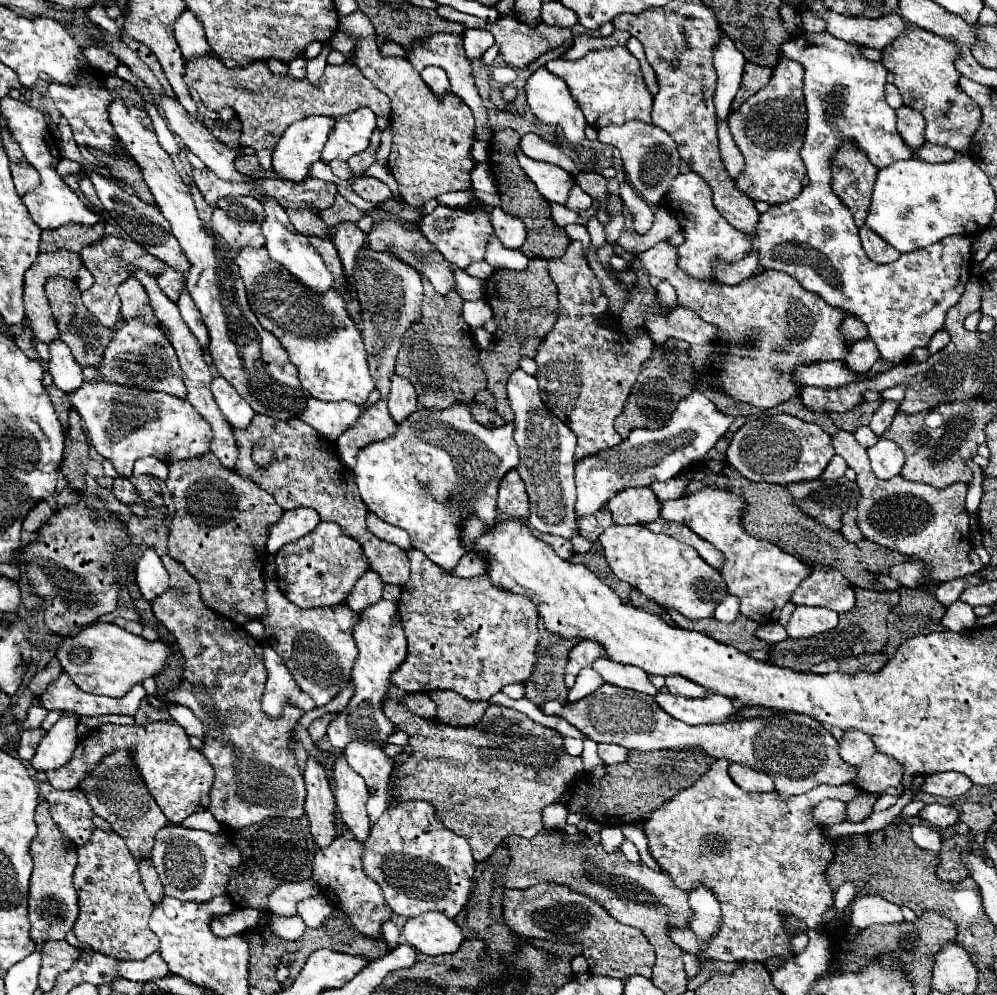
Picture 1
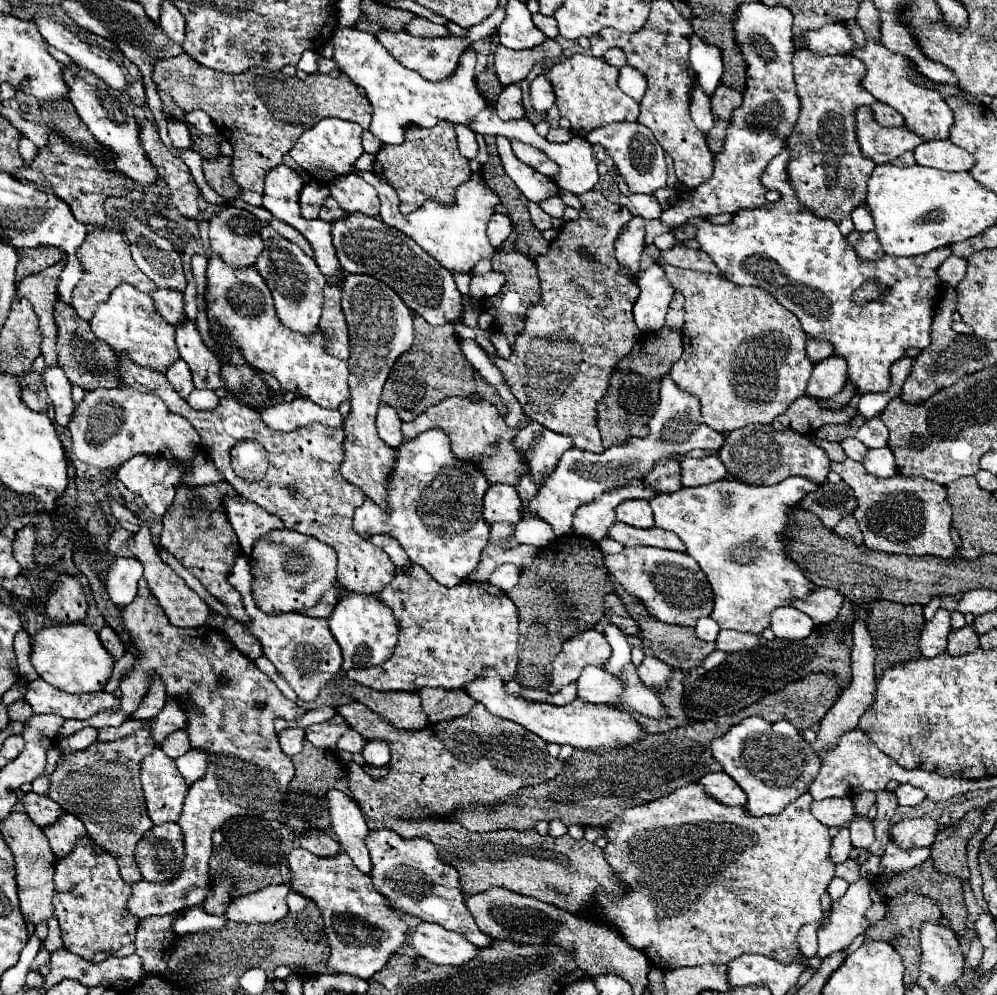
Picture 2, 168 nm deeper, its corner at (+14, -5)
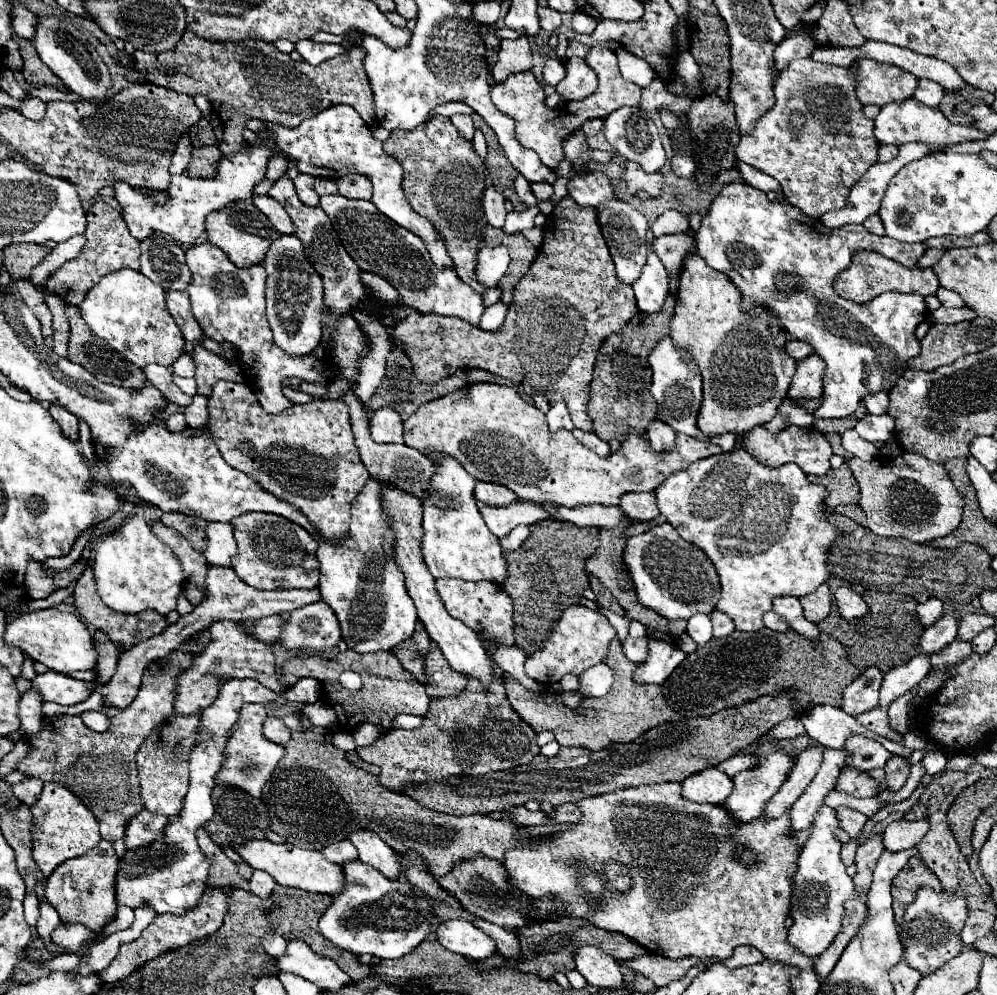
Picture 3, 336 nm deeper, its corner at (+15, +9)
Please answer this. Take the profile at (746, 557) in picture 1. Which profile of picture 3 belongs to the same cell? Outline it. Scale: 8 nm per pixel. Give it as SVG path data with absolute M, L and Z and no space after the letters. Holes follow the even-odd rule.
M733 448L731 452L697 460L687 470L669 476L655 490L655 496L661 514L683 536L683 540L697 544L711 558L721 580L721 598L715 608L731 616L737 630L761 630L761 616L771 610L771 600L775 596L811 594L829 578L825 566L827 548L839 532L823 516L823 498L827 496L827 490L819 484L811 484L797 464L767 468L753 462L745 450Z

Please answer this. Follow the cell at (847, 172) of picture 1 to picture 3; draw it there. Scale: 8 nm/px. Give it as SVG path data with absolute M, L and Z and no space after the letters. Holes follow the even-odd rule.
M803 58L793 60L779 74L781 76L775 80L775 106L765 114L765 118L757 120L753 134L741 136L741 142L735 148L735 156L737 160L773 176L781 184L787 200L805 214L819 218L825 212L841 210L847 204L847 196L853 184L857 184L869 166L877 162L879 150L879 142L873 136L873 120L865 118L863 106L855 96L857 68L855 64L835 66Z

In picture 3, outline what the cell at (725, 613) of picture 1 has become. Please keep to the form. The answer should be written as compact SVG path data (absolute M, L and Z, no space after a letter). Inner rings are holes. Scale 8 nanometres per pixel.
M693 614L689 620L687 620L687 634L697 642L697 644L707 644L713 636L711 636L711 618L709 614Z

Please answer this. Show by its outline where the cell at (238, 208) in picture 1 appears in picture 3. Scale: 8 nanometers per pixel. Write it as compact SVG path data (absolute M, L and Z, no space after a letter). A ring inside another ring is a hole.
M237 200L223 210L211 212L211 216L207 216L205 230L209 234L209 242L221 248L239 268L259 264L265 258L265 252L269 250L269 244L279 236L273 224L269 224L269 220L261 212L257 212L253 200Z

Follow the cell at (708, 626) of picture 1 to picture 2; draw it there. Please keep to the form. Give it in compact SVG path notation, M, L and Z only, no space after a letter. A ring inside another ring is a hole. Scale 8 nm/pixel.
M608 574L608 580L612 582L614 592L622 598L622 602L624 602L624 606L626 606L626 612L638 622L640 638L642 638L644 648L648 648L656 658L660 658L660 660L666 662L668 666L672 666L672 668L676 668L676 670L684 670L684 672L686 672L686 670L692 670L692 668L698 668L698 662L702 662L702 660L714 650L714 644L706 644L706 642L702 642L702 640L696 638L694 628L672 626L672 624L664 624L664 622L656 620L654 616L650 616L650 614L644 610L644 606L642 606L636 598L632 598L632 596L614 580L614 576Z

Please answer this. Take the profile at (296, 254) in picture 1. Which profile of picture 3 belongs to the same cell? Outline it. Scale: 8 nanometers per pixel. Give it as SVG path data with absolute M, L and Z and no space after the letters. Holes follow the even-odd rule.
M281 234L265 254L267 270L267 318L275 342L293 356L315 350L321 342L323 282L305 256L305 246L295 234Z

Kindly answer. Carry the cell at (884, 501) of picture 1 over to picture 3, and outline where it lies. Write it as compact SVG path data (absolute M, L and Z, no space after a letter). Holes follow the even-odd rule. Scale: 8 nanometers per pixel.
M910 452L896 458L877 456L869 462L847 458L845 462L861 488L859 506L865 512L867 528L873 534L905 538L911 542L931 542L951 534L961 522L963 498L949 480L943 464L929 462Z

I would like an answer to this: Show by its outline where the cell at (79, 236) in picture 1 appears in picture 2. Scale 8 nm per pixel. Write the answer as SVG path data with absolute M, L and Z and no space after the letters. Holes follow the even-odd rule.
M22 248L18 250L18 266L16 266L16 284L30 276L38 274L40 270L56 264L58 260L64 260L64 252L58 248Z

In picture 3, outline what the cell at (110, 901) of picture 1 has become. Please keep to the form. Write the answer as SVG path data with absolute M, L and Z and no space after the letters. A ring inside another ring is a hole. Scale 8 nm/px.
M101 840L99 846L91 848L83 856L65 860L59 864L47 880L45 896L49 904L59 912L61 922L65 926L83 924L91 932L99 932L105 924L109 924L117 912L117 896L115 896L115 876L119 870L119 858L111 842Z

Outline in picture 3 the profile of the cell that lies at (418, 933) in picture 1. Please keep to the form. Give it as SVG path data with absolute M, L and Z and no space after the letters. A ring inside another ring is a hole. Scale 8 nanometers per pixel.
M453 918L453 920L439 922L435 926L435 936L443 948L457 952L465 958L483 960L497 952L495 942L467 920Z

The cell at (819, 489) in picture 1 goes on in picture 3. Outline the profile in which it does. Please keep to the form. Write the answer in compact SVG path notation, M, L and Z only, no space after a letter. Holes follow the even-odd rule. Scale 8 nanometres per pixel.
M843 464L839 470L829 470L825 476L809 476L809 482L821 484L829 490L829 494L825 498L825 506L829 510L833 510L839 504L857 504L859 502L859 486L847 464Z

